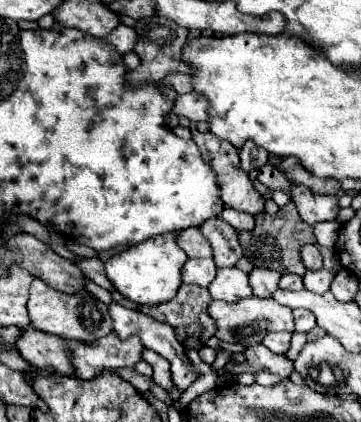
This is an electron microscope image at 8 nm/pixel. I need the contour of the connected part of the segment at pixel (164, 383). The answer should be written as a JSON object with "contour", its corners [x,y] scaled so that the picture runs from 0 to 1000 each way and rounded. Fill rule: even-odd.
{"contour":[[[404,827],[404,832],[393,836],[393,846],[399,846],[399,855],[410,855],[410,860],[421,865],[421,874],[427,874],[421,898],[427,898],[432,912],[443,912],[454,927],[471,927],[471,922],[488,917],[488,912],[476,908],[476,893],[471,893],[471,865],[465,865],[465,855],[460,855],[454,846],[443,846],[438,836],[427,836],[427,832],[416,832],[416,827]]]}

